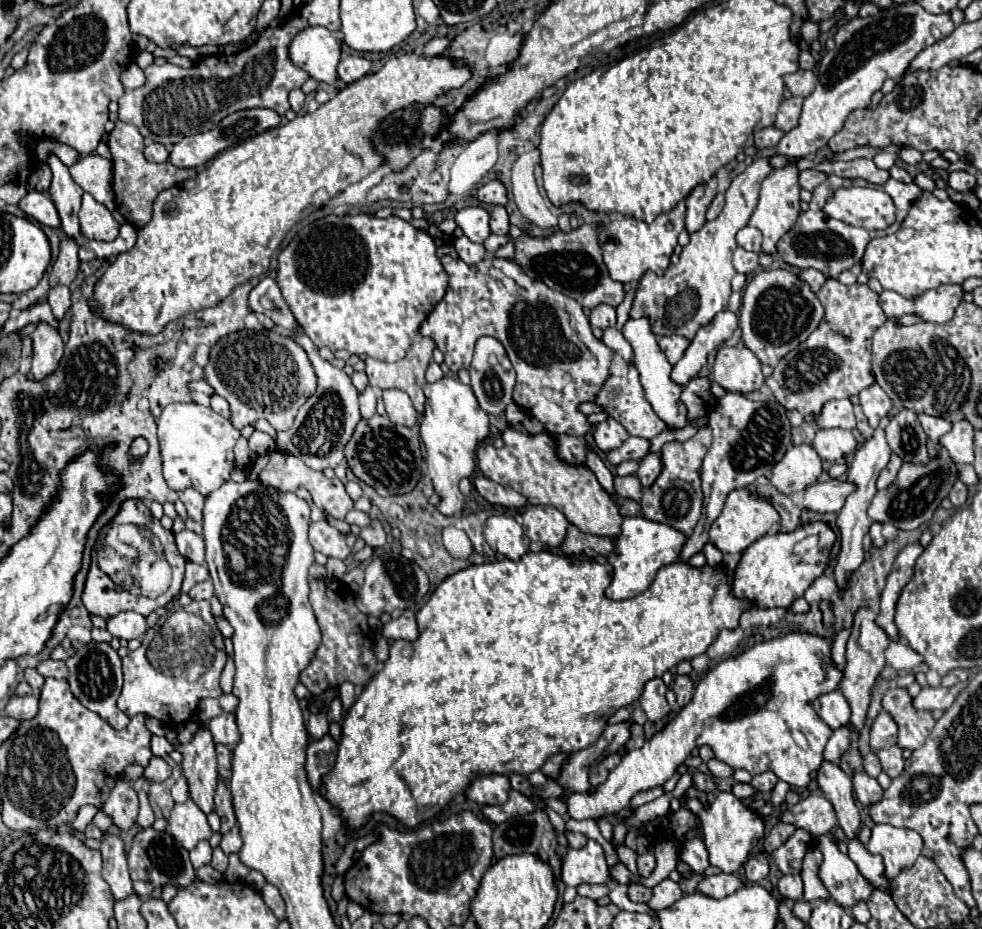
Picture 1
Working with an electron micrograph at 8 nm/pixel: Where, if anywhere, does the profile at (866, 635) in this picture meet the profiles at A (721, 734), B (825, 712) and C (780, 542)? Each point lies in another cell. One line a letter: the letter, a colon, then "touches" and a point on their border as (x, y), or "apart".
A: touches (841, 679)
B: touches (848, 705)
C: apart

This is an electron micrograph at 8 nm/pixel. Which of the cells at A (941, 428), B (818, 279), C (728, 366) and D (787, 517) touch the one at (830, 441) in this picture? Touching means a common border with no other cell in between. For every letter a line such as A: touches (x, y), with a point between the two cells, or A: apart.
A: apart
B: apart
C: apart
D: apart

